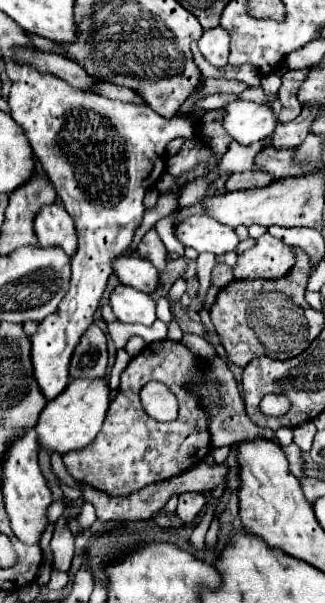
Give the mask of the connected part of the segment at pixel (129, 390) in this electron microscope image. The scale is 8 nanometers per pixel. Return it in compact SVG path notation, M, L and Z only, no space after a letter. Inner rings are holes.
M165 339L147 345L137 357L131 359L127 369L123 371L119 391L109 405L105 423L95 441L85 449L69 451L63 455L67 473L75 481L91 485L107 495L125 497L143 489L145 485L185 473L187 469L191 469L191 465L199 463L211 447L207 411L199 407L191 391L183 389L183 383L193 373L193 367L197 369L199 365L201 359L195 357L181 343ZM151 379L171 385L171 391L179 401L179 417L173 423L161 423L151 419L139 403L139 389Z

